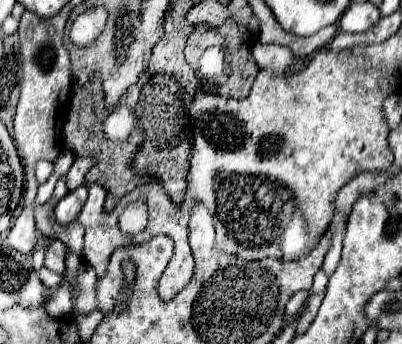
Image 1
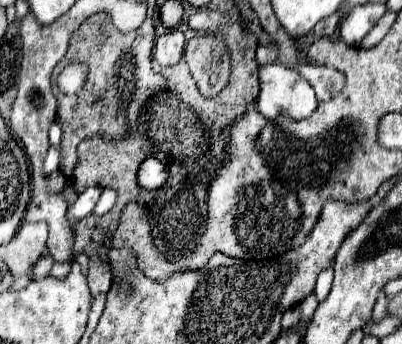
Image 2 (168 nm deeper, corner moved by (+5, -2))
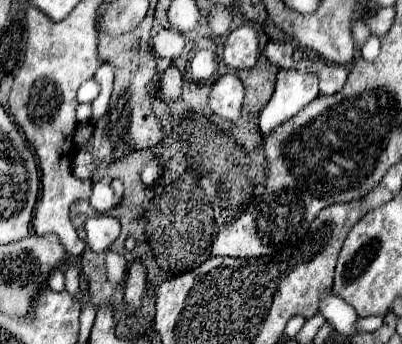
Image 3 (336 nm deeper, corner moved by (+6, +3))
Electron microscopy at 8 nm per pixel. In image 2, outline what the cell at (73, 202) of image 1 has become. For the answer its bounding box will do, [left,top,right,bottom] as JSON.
[66,188,100,228]

